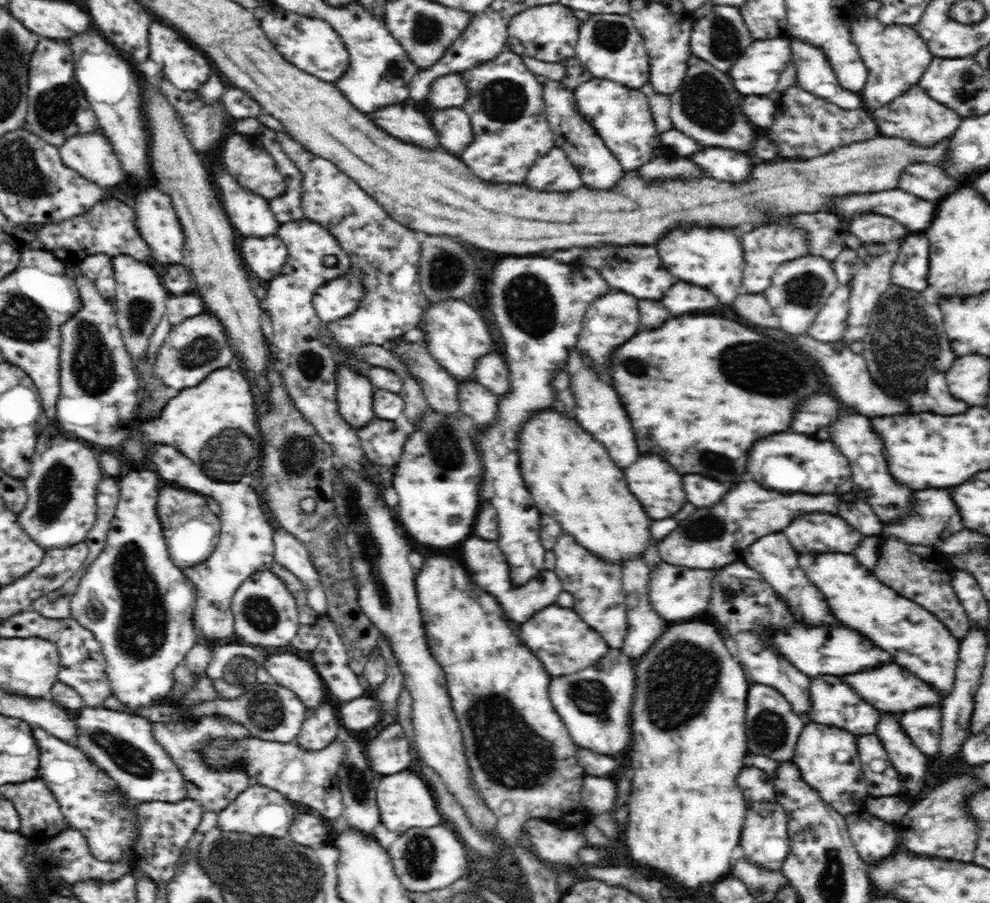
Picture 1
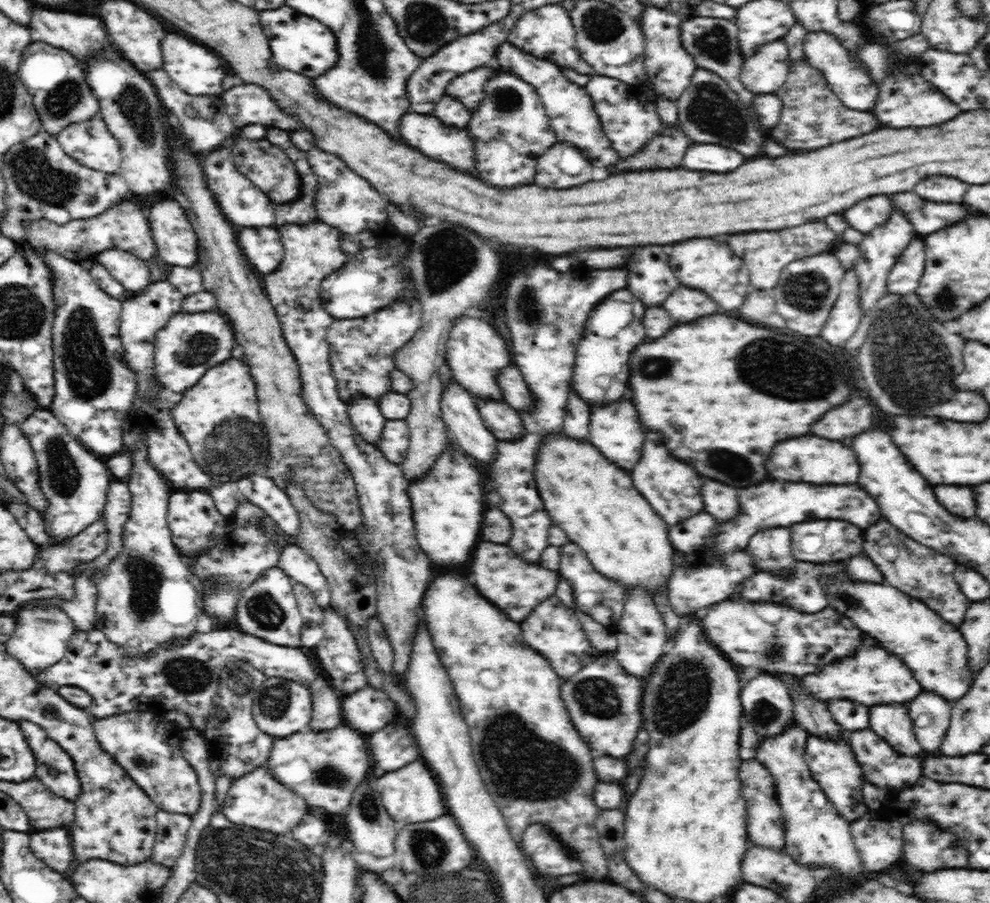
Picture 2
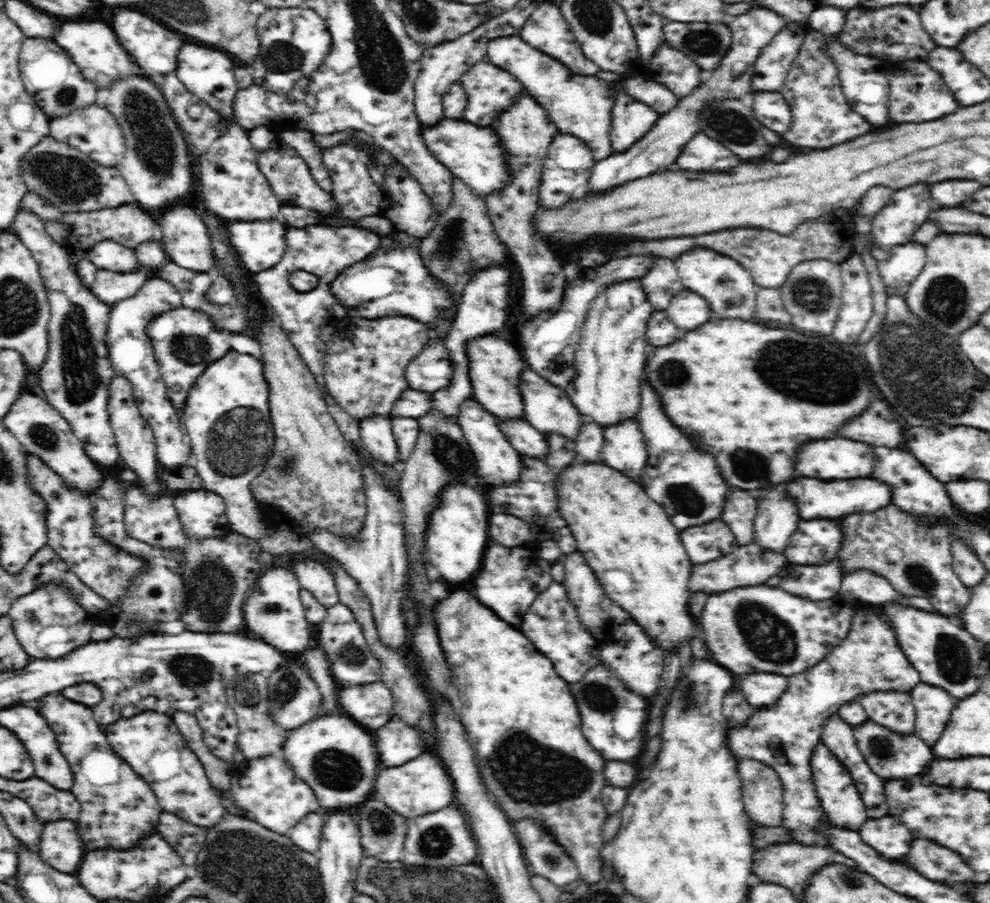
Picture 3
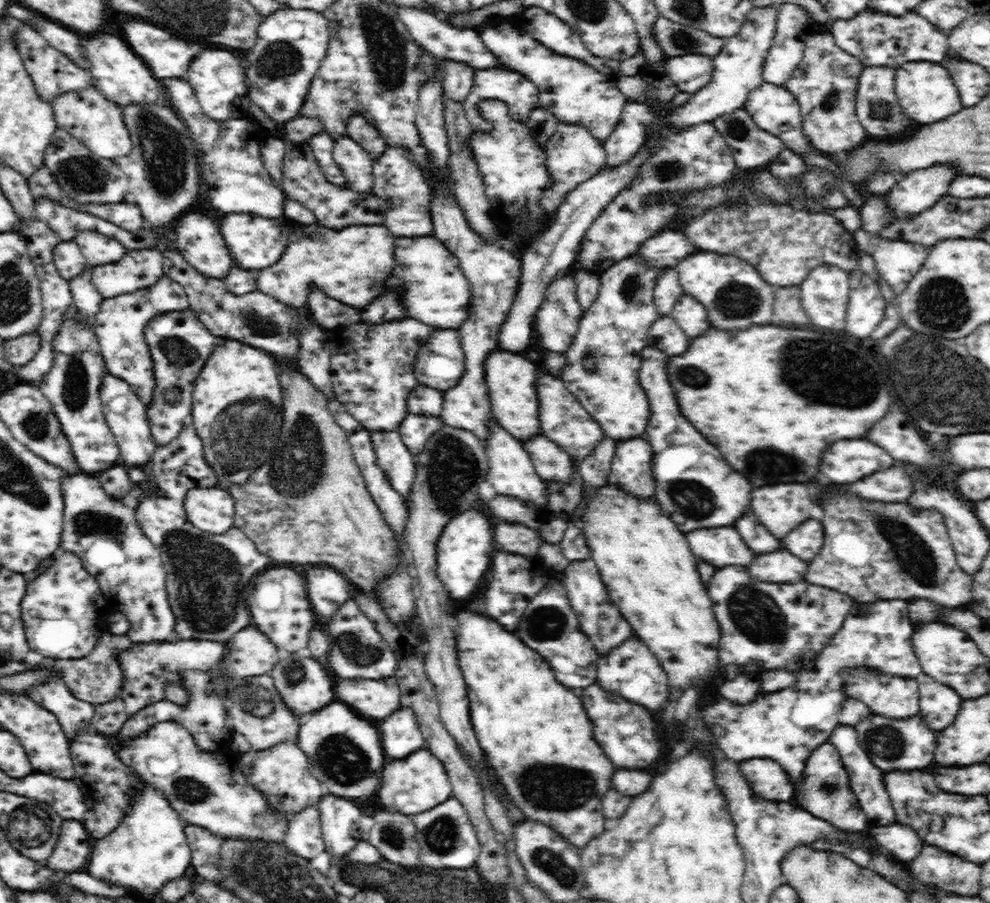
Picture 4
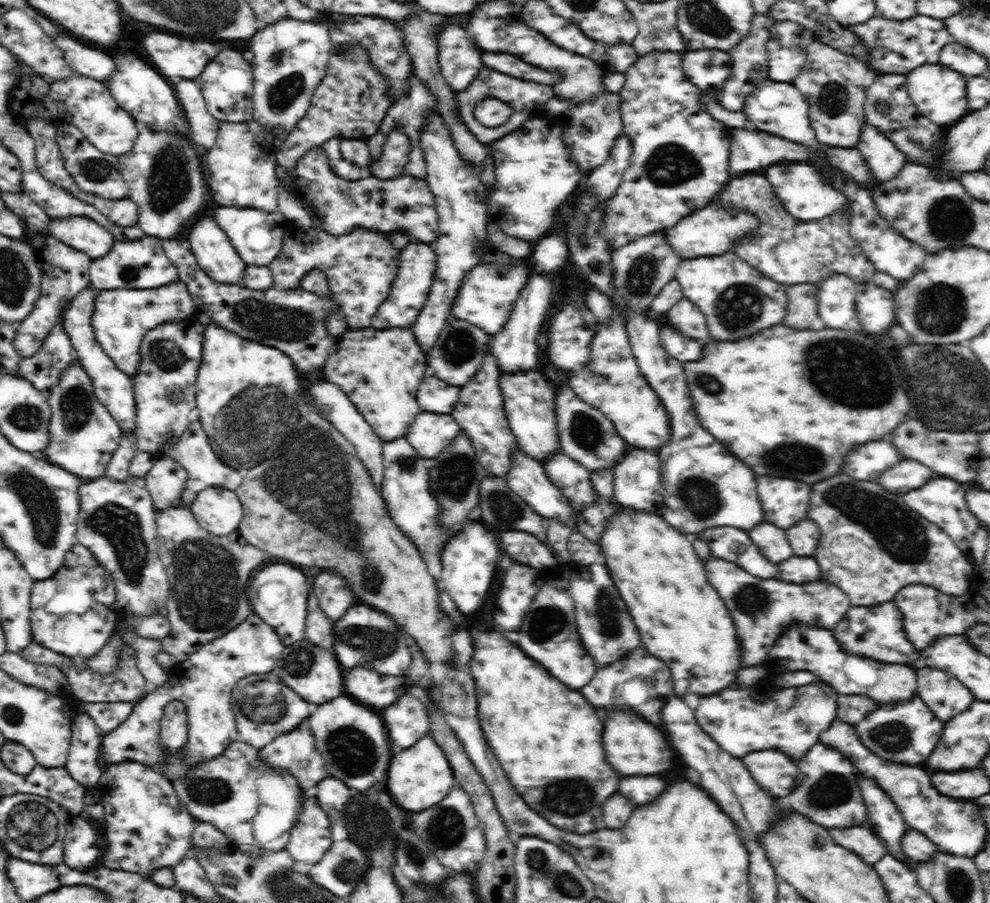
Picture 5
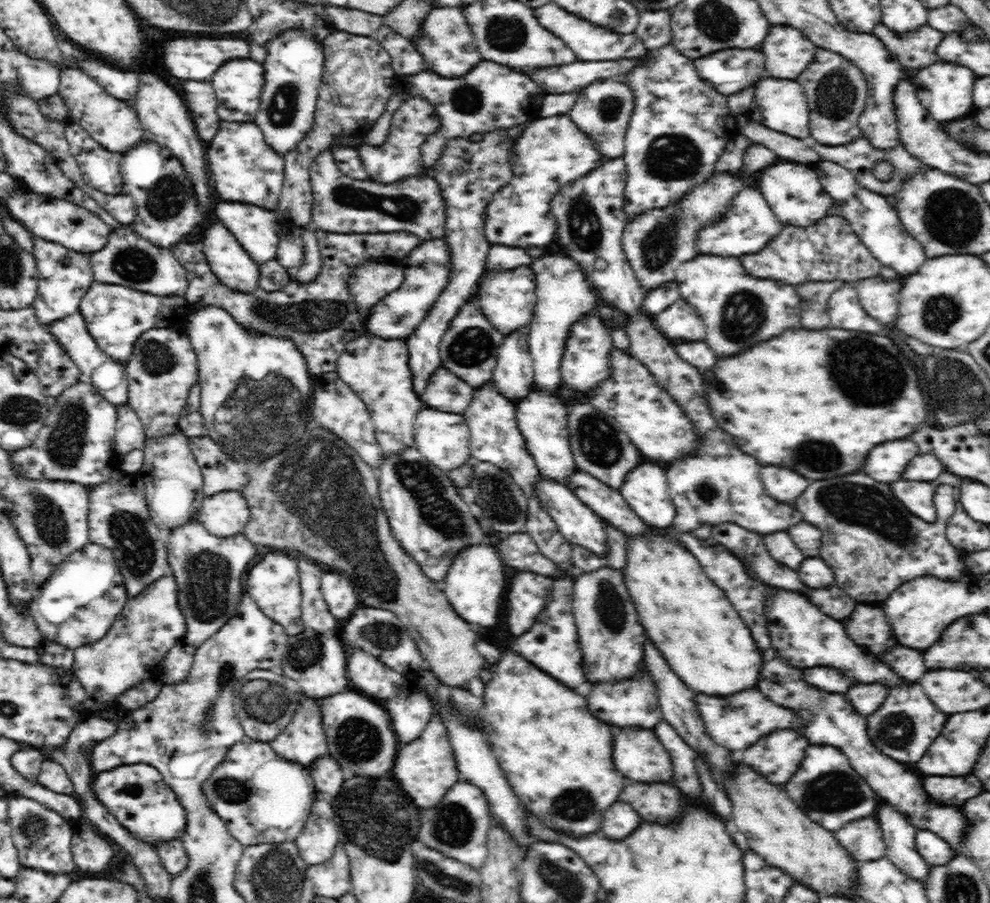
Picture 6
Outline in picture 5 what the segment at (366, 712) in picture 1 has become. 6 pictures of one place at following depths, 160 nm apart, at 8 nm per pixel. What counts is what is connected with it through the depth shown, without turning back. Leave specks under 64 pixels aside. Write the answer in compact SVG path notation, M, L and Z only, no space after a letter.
M354 666L343 673L345 692L366 706L382 712L394 704L406 690L400 678L380 674L373 667Z

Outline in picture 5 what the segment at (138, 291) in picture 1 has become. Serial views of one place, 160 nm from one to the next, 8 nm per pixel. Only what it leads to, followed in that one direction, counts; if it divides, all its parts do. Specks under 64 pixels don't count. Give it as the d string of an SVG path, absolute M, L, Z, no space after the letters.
M52 215L47 218L45 228L55 240L62 241L72 249L86 252L93 260L102 258L116 241L106 227L85 215Z

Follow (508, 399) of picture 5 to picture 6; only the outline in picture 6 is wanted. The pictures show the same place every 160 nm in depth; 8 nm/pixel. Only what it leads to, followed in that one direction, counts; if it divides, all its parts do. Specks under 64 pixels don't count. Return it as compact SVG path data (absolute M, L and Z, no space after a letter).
M538 388L530 389L528 397L522 402L514 402L518 419L518 428L521 428L521 435L529 453L533 455L540 469L540 474L558 482L558 484L570 484L574 472L577 472L577 463L574 460L570 446L569 436L569 411L556 394L541 392Z

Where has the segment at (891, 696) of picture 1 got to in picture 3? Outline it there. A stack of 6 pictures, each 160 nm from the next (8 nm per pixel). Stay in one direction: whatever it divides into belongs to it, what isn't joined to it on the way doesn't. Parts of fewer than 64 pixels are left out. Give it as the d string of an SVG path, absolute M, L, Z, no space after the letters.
M874 604L856 605L854 620L851 619L850 630L847 631L846 638L841 643L832 647L832 652L827 652L826 660L816 664L814 668L805 670L800 674L793 674L788 677L788 688L782 694L780 700L775 700L772 708L756 708L756 712L748 718L748 724L732 724L734 728L730 730L728 736L728 746L730 750L740 756L740 758L754 759L770 766L777 774L784 787L783 794L783 821L782 826L794 843L810 847L831 847L829 838L819 832L820 824L831 824L820 807L819 799L816 797L815 785L811 779L811 757L813 750L820 745L824 720L836 714L837 710L847 702L852 702L862 694L870 694L876 690L895 690L896 692L911 692L916 684L921 682L919 672L912 666L906 658L904 650L900 647L900 641L896 637L894 626L887 624L886 614L880 609L876 609Z

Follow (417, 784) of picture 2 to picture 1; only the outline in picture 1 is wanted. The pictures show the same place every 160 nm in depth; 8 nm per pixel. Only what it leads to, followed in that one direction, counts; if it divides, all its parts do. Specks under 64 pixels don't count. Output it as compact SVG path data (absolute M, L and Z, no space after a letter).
M408 770L394 776L384 776L380 780L377 802L383 829L395 832L399 836L412 828L426 829L438 826L440 820L445 819L440 818L428 786Z

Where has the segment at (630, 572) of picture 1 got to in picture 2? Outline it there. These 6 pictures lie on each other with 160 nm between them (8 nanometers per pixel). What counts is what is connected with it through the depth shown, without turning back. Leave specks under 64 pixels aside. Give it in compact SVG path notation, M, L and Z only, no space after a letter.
M632 592L630 595L632 597L627 598L622 616L619 618L618 628L613 629L614 632L618 630L616 632L618 648L615 648L616 652L612 652L612 655L618 659L619 665L626 670L626 673L642 678L644 681L650 674L652 666L666 654L669 646L666 644L668 638L666 638L666 626L658 612L658 607L651 604L651 600L646 598L645 592Z

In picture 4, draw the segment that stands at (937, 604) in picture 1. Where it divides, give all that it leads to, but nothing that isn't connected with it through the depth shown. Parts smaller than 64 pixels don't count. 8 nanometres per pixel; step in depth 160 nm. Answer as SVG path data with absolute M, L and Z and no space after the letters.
M838 494L820 504L826 530L820 554L812 558L804 579L818 586L830 586L854 599L854 602L905 600L922 596L949 609L961 608L973 593L973 577L962 571L941 514L935 510L914 510L906 502L866 502L850 494Z

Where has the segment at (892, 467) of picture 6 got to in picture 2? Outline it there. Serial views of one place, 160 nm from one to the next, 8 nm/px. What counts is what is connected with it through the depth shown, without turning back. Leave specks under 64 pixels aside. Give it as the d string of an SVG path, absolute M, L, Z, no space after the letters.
M802 436L790 438L790 442L782 442L782 450L774 454L774 462L770 462L770 474L776 480L788 482L812 482L812 484L856 484L858 480L858 460L854 452L836 440Z

